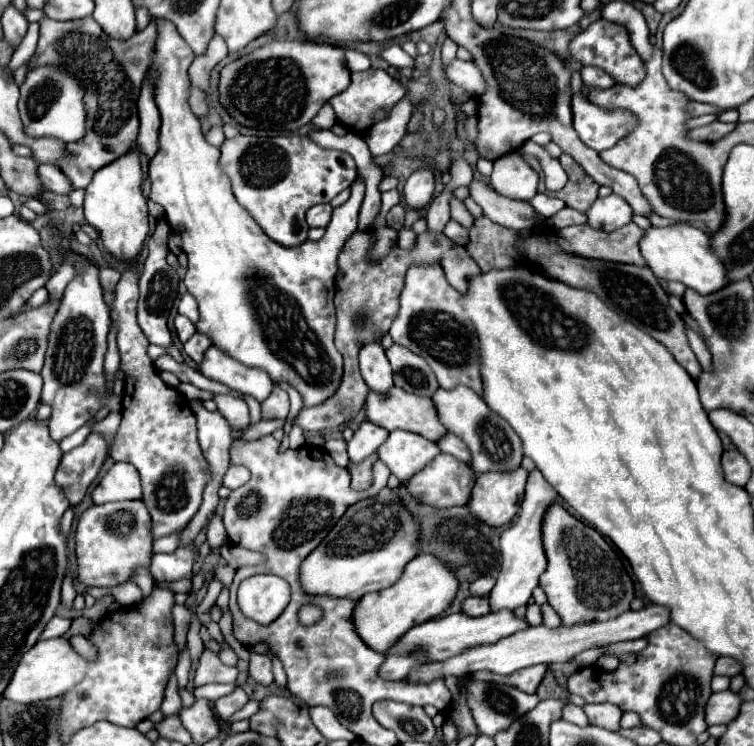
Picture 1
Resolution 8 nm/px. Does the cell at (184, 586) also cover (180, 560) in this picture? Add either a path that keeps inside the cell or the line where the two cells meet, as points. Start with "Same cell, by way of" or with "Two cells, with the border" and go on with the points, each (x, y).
Two cells, with the border (155, 581), (171, 582), (182, 579), (192, 581)

